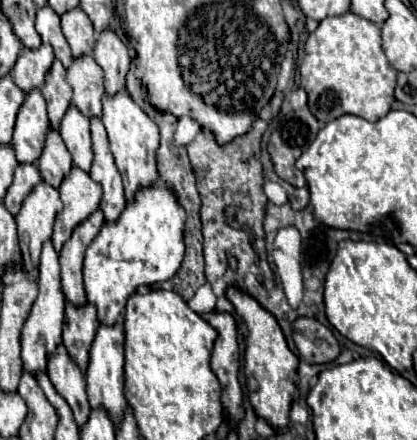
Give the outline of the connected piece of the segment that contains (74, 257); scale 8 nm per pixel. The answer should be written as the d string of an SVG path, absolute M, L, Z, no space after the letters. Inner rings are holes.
M98 208L82 224L76 226L74 234L60 250L62 290L64 290L66 300L74 304L86 302L86 292L84 292L84 282L82 282L82 262L84 262L88 244L96 238L102 224L104 224L104 216L102 216L102 210Z

